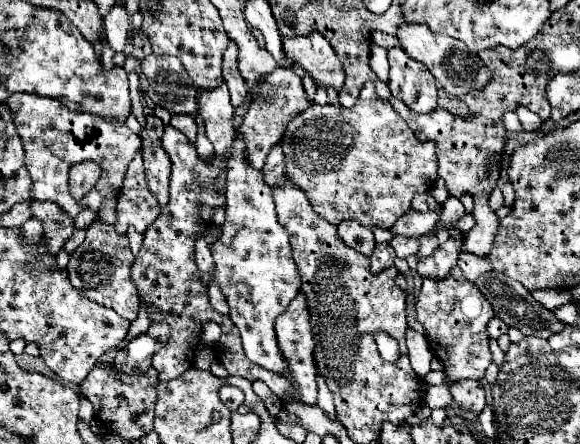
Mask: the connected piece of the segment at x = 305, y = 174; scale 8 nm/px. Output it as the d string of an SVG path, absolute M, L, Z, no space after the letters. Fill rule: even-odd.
M368 81L360 91L359 101L347 109L335 105L313 105L295 115L281 139L285 155L285 177L305 191L313 211L325 221L339 225L341 221L355 219L365 227L391 229L393 223L411 209L415 193L425 193L437 179L435 143L417 141L409 125L393 111L389 101L381 99L373 82Z

